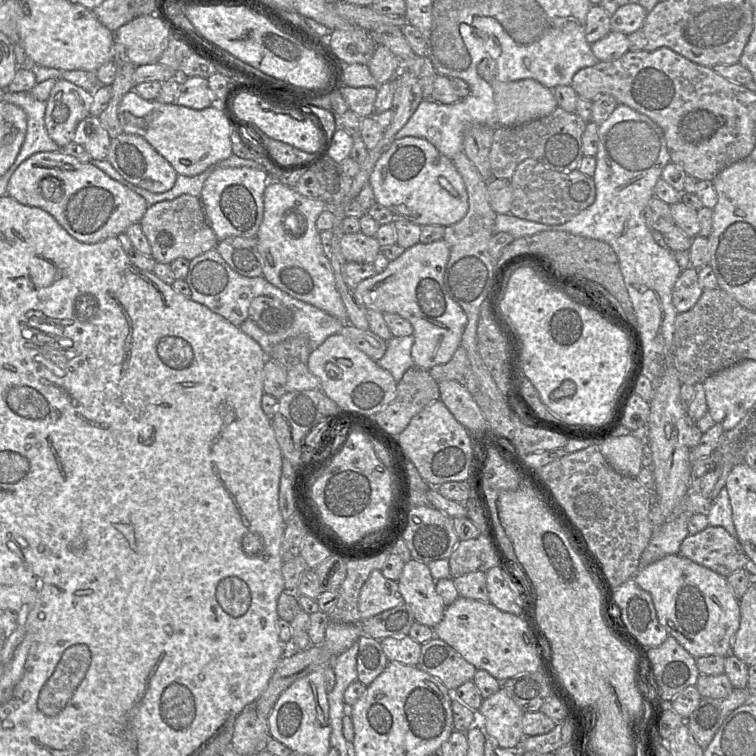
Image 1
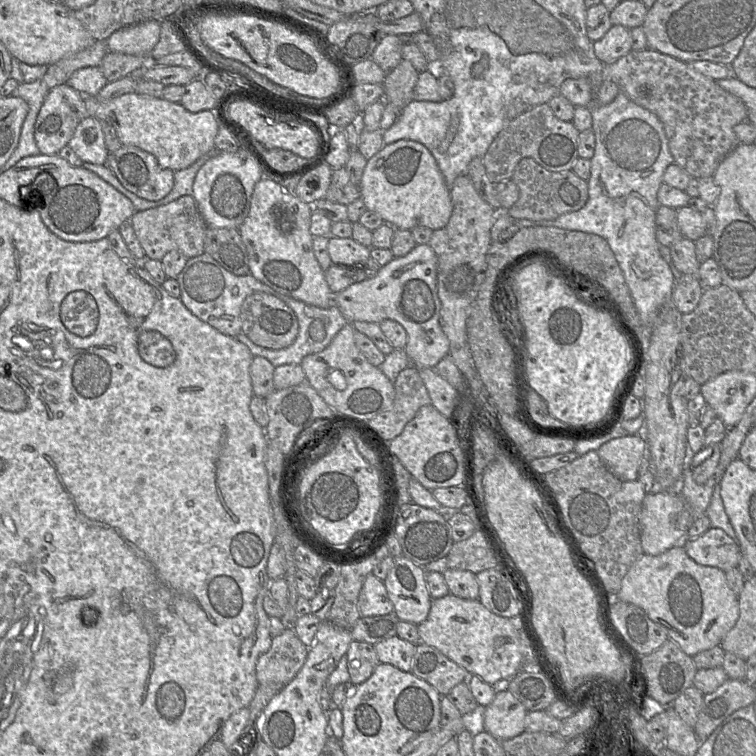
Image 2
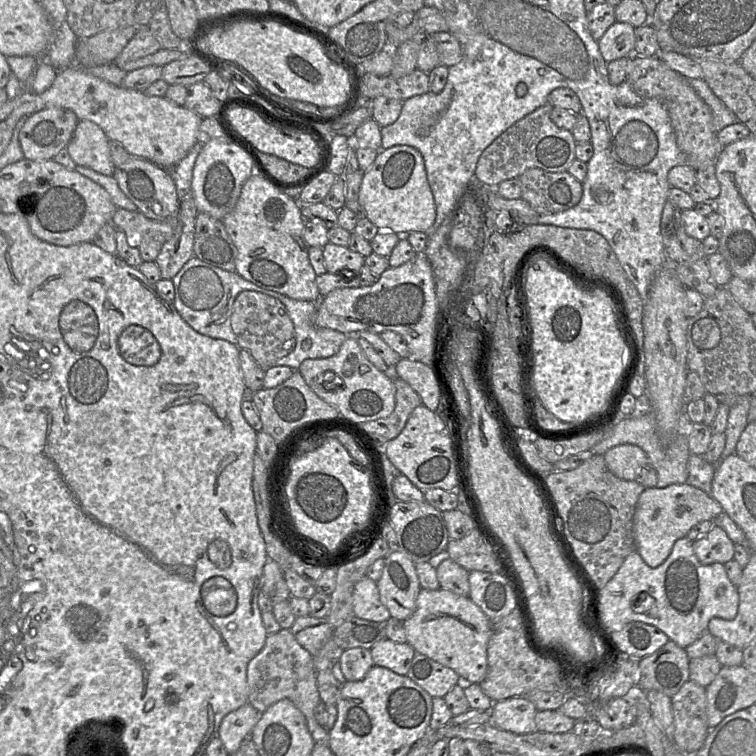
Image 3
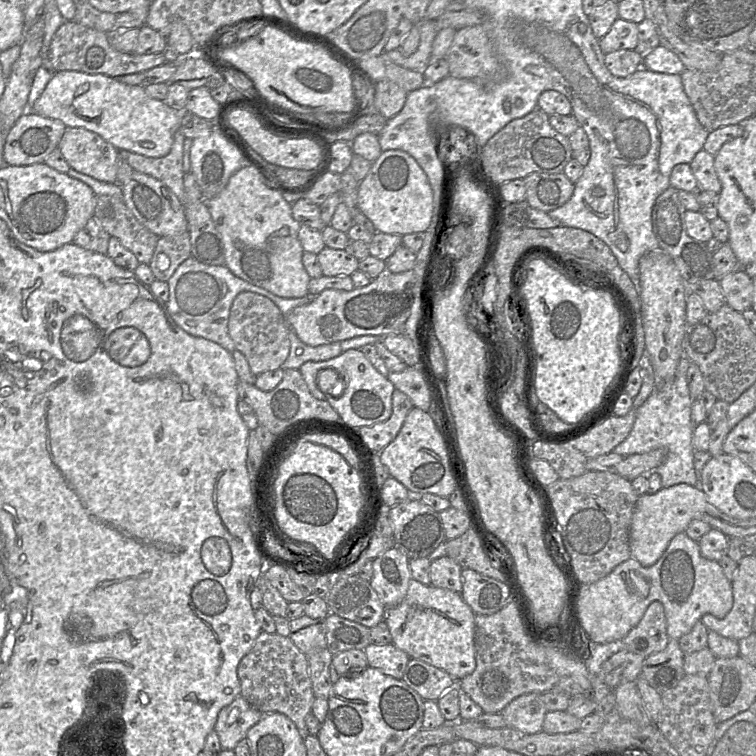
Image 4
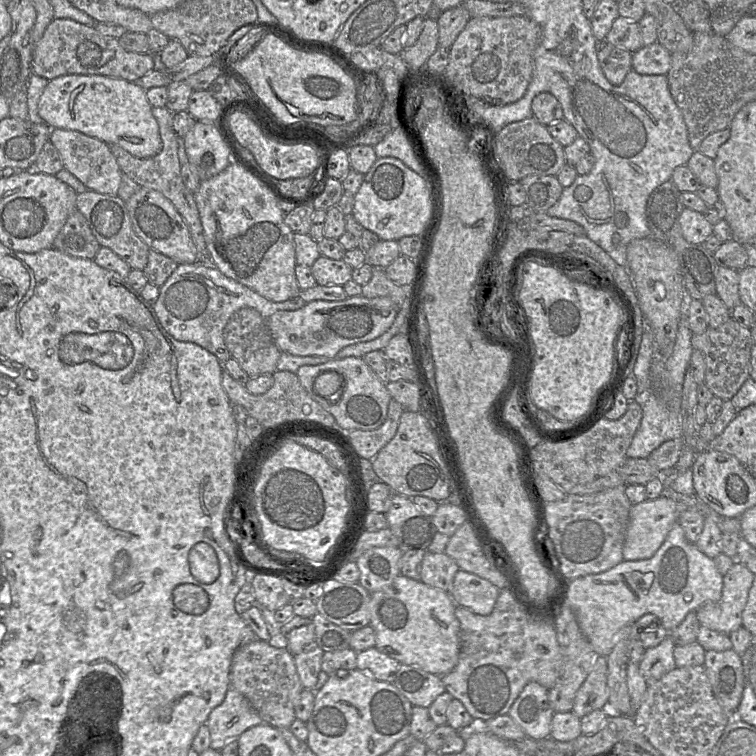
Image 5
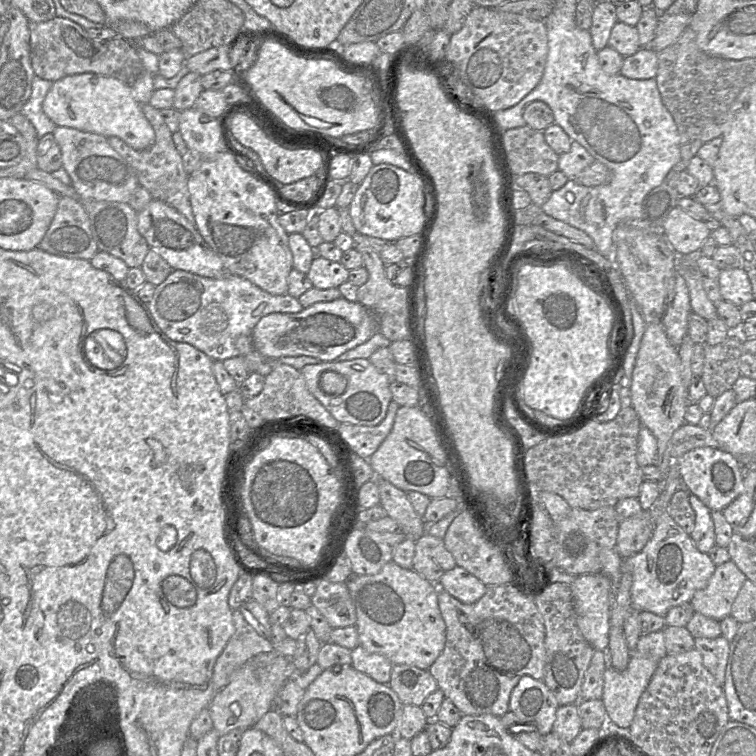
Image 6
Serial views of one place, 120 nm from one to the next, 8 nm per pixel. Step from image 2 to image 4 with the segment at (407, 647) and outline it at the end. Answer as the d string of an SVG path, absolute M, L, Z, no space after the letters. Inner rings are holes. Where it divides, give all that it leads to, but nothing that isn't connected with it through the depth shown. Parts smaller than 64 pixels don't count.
M371 643L364 649L364 652L367 656L368 666L395 679L403 678L410 657L393 643L383 645Z

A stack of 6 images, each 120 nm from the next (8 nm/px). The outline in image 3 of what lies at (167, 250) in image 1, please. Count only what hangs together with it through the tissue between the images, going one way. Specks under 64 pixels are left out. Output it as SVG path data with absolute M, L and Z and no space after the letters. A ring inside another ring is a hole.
M117 208L111 223L125 233L128 245L139 250L142 260L150 262L156 260L163 244L172 237L178 215L157 221L139 211Z

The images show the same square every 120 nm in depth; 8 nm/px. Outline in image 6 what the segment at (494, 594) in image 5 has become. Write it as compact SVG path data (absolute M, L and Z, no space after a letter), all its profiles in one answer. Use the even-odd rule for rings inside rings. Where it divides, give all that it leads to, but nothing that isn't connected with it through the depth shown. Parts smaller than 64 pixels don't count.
M457 565L445 572L439 582L434 584L464 604L477 602L487 591L487 586L477 577Z

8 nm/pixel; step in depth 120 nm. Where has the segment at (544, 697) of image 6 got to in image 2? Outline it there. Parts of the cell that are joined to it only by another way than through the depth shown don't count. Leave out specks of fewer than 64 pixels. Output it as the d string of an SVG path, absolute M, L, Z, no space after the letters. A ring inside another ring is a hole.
M508 682L497 685L494 700L484 708L485 732L499 741L514 738L524 731L528 710L508 690Z

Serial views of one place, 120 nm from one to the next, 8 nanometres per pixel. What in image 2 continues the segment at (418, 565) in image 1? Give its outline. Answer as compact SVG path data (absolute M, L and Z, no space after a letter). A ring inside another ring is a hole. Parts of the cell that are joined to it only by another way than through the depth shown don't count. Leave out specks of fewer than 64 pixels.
M403 555L394 557L394 565L388 572L384 585L400 621L418 625L426 620L432 598L423 567Z

